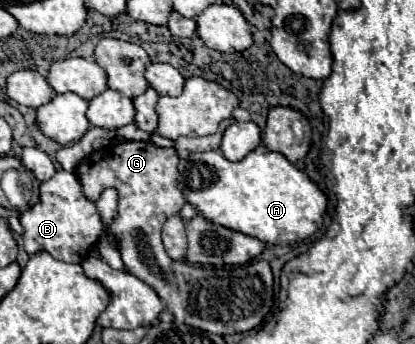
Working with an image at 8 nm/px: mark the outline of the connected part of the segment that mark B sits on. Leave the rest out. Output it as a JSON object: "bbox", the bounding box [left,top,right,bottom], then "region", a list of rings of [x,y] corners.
{"bbox":[20,170,102,262],"region":[[[64,170],[40,184],[40,202],[20,214],[20,224],[24,228],[24,250],[28,254],[46,250],[64,262],[82,262],[96,246],[102,232],[98,212],[84,196],[78,176]]]}

